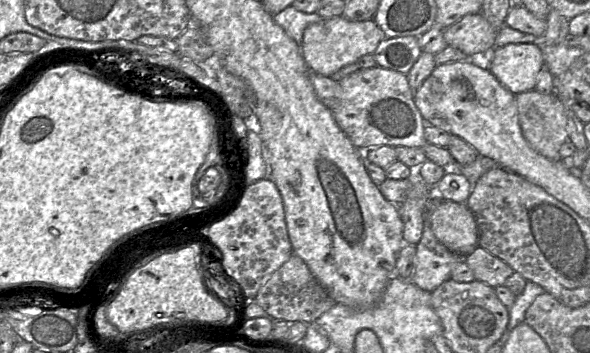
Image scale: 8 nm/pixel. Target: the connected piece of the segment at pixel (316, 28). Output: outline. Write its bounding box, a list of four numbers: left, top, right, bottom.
[300,17,385,77]

